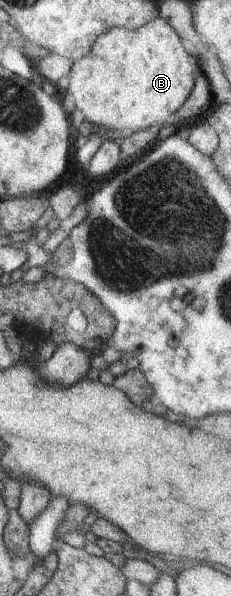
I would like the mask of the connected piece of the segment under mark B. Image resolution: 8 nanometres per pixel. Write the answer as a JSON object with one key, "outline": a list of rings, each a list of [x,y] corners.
{"outline":[[[159,16],[138,30],[116,27],[98,36],[90,54],[73,61],[67,90],[86,122],[115,131],[122,130],[126,134],[133,133],[163,124],[168,116],[178,112],[195,85],[194,64],[195,59],[183,48],[179,34]]]}

